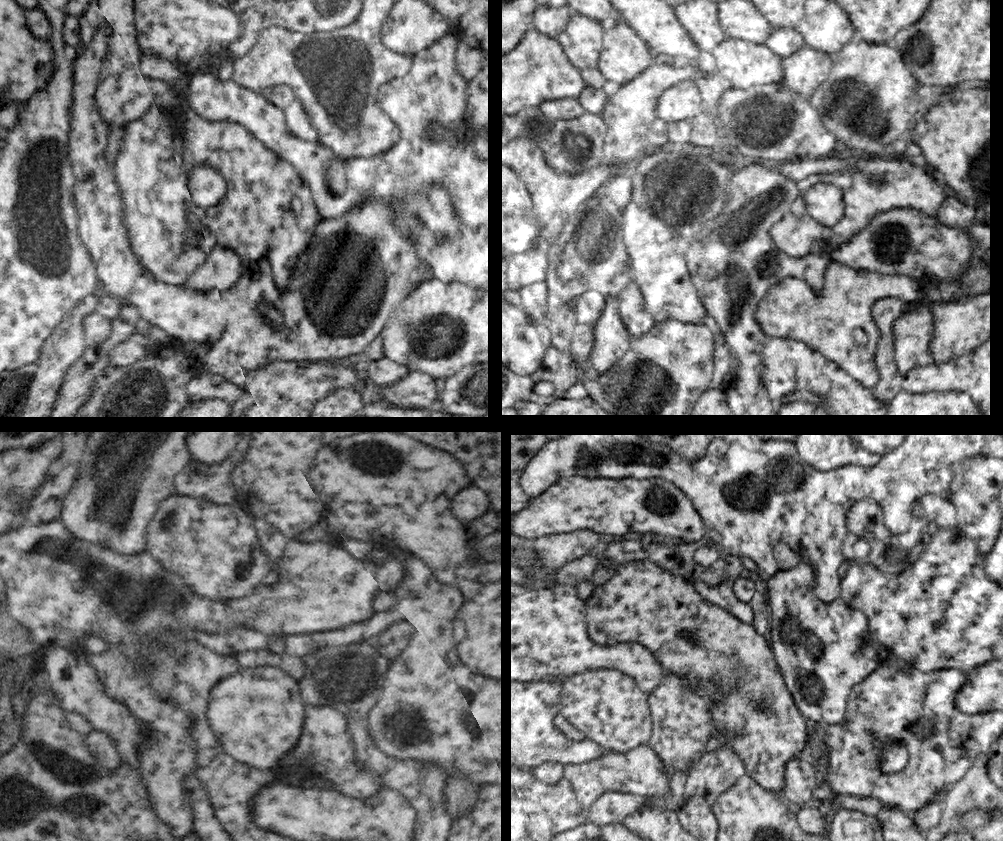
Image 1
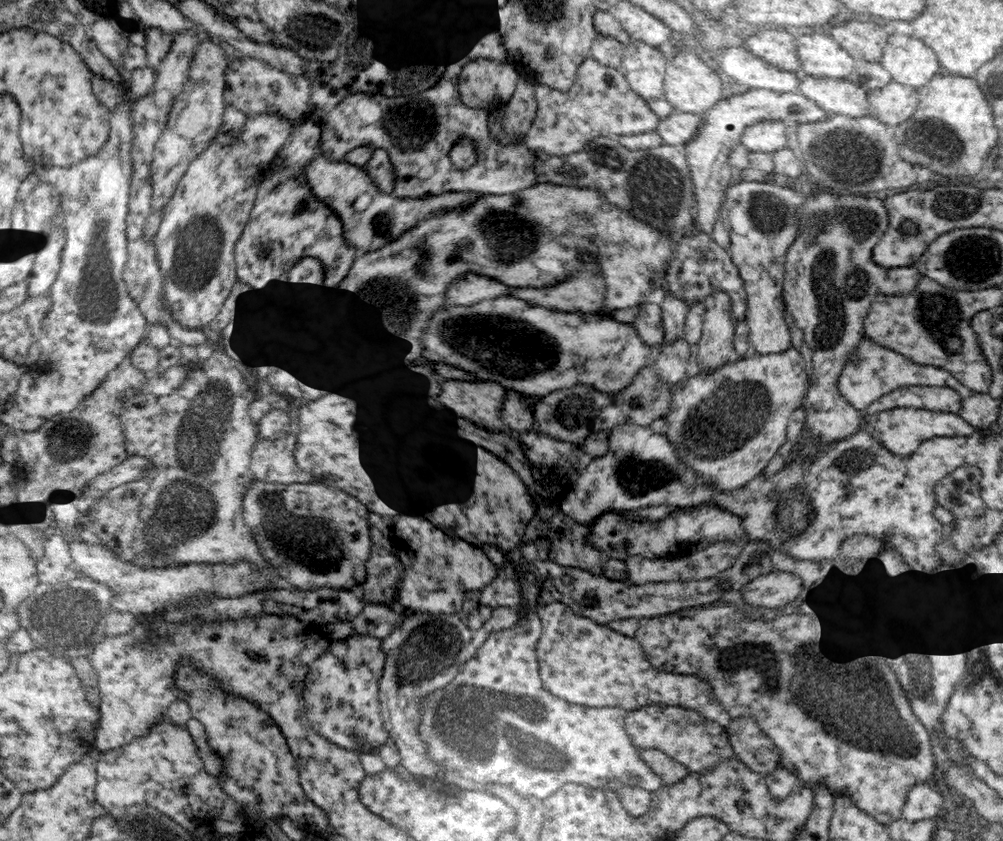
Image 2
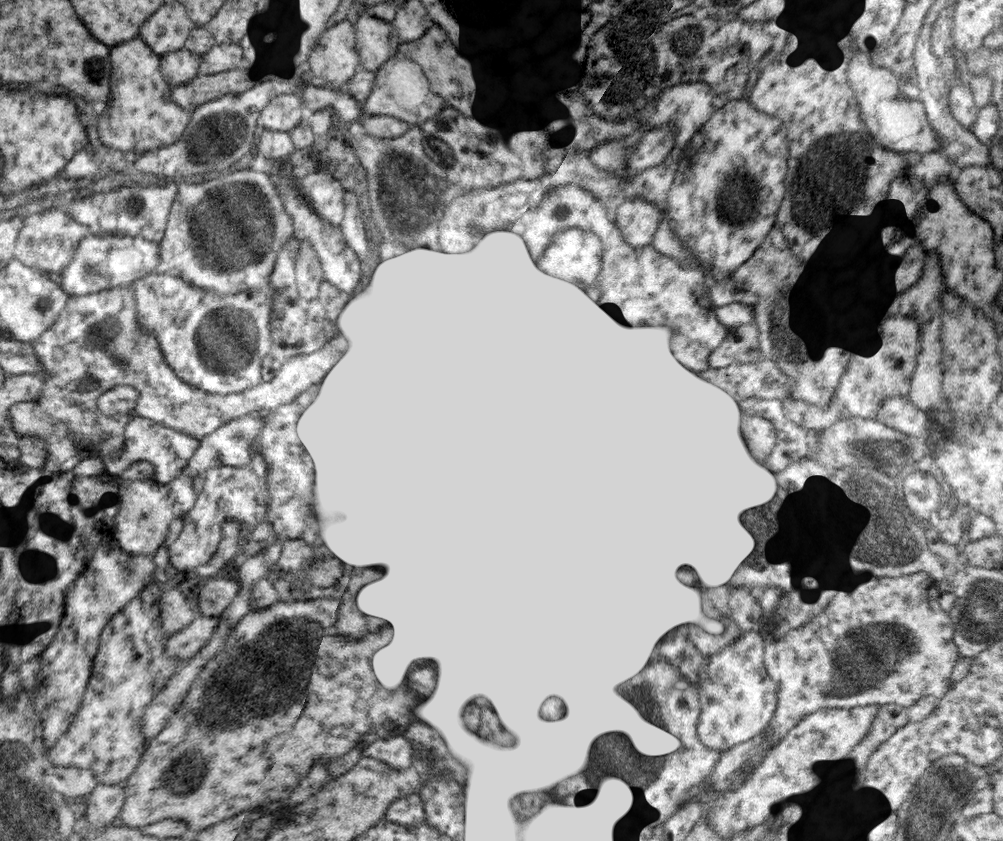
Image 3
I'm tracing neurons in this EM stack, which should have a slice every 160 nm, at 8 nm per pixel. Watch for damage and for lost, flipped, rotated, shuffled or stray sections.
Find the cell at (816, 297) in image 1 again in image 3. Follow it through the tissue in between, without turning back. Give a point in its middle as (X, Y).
(93, 347)

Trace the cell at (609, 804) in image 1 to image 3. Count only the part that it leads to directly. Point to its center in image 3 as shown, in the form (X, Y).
(409, 811)

